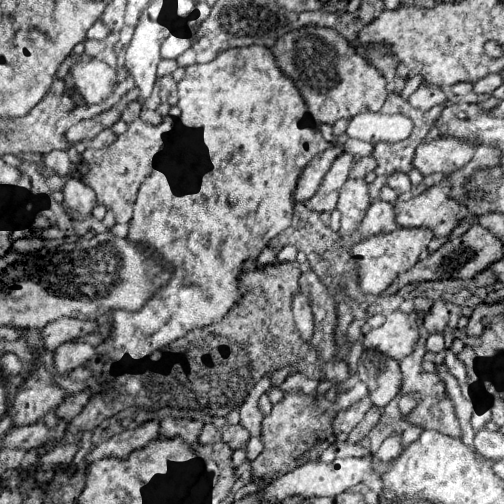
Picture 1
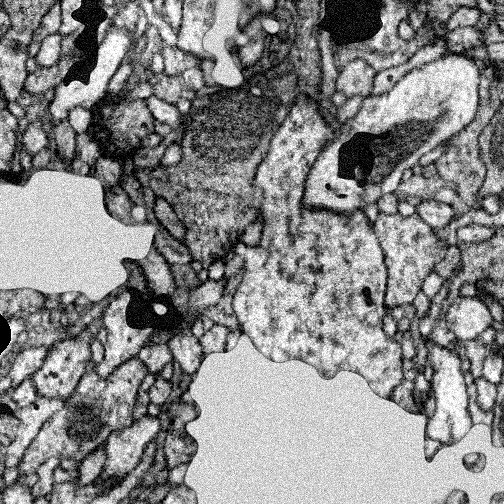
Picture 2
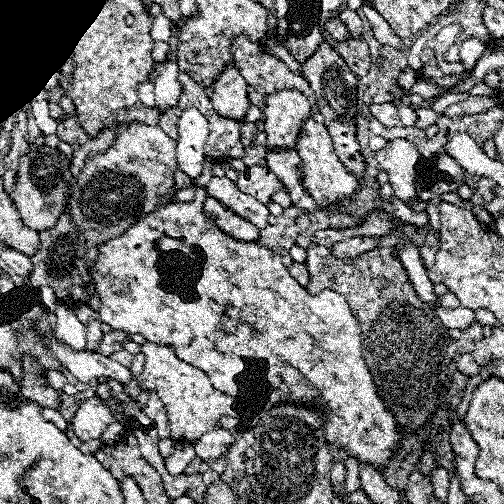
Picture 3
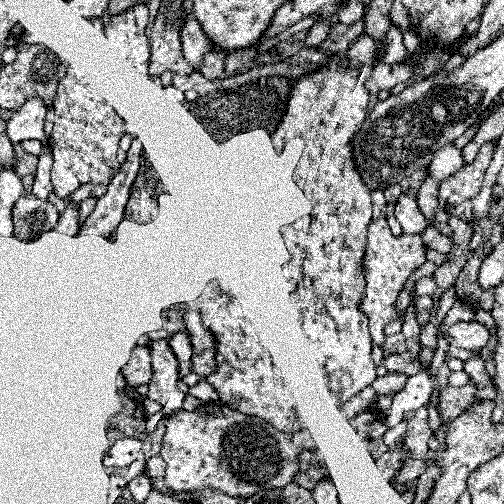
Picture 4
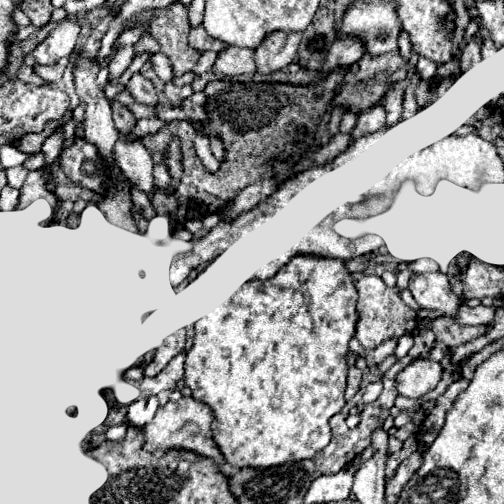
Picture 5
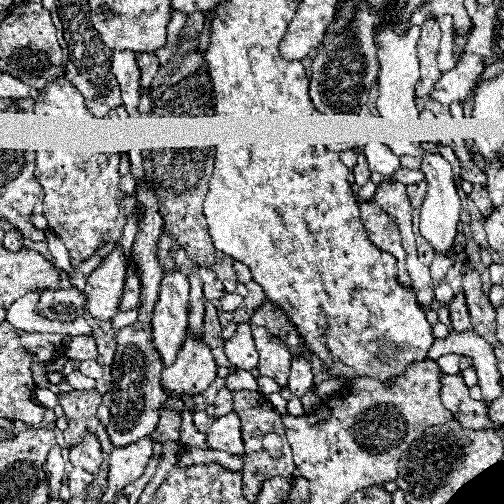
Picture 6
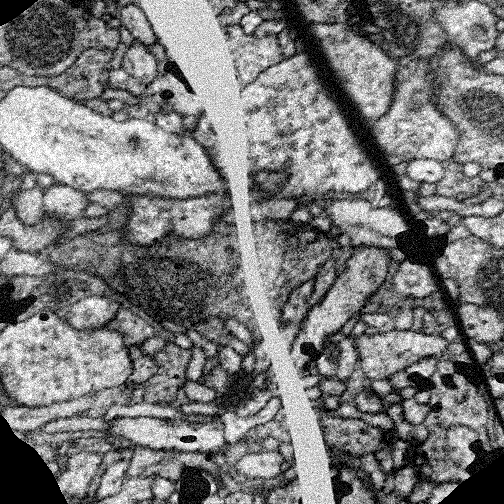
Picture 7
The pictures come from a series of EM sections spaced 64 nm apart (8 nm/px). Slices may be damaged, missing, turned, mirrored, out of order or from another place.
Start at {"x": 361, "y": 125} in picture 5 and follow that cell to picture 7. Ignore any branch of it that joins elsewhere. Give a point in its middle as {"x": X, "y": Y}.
{"x": 64, "y": 201}

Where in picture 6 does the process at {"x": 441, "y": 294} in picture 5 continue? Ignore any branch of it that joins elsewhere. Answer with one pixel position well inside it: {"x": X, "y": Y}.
{"x": 380, "y": 159}

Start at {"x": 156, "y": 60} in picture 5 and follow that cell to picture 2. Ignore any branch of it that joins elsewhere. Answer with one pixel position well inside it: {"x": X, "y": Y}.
{"x": 168, "y": 114}

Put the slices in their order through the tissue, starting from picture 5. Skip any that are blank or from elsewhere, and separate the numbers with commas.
5, 7, 2, 1, 3, 4, 6

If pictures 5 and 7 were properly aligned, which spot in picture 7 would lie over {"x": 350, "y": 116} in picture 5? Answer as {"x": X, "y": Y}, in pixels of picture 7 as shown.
{"x": 88, "y": 213}

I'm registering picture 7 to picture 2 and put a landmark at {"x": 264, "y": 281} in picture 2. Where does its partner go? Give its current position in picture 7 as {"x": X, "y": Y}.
{"x": 326, "y": 173}

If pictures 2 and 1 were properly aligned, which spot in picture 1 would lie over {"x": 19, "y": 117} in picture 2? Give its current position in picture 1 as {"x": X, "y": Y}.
{"x": 383, "y": 487}

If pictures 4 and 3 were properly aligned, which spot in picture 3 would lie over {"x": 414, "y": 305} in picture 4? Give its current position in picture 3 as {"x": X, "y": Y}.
{"x": 143, "y": 398}

